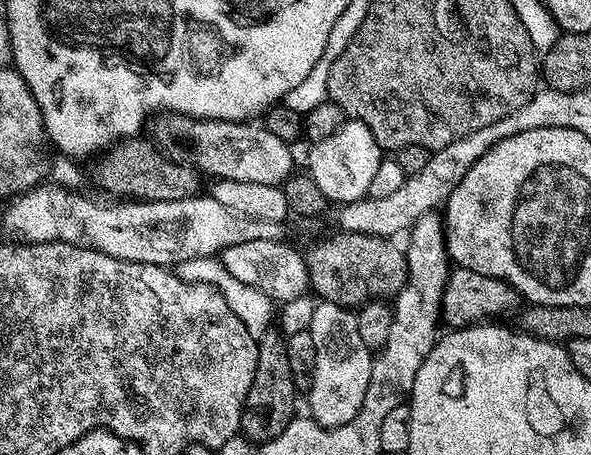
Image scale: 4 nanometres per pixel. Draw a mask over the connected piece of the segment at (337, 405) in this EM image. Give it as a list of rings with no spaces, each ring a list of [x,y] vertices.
[[[320,300],[311,320],[313,347],[317,347],[317,367],[313,371],[313,383],[306,390],[309,416],[318,425],[336,429],[353,419],[365,403],[365,391],[369,391],[369,375],[373,351],[365,347],[361,339],[358,316],[348,306]]]

